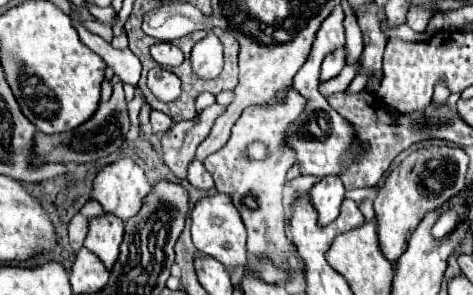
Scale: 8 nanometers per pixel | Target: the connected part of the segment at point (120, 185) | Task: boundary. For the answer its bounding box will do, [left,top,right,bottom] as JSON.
[92,157,152,221]

